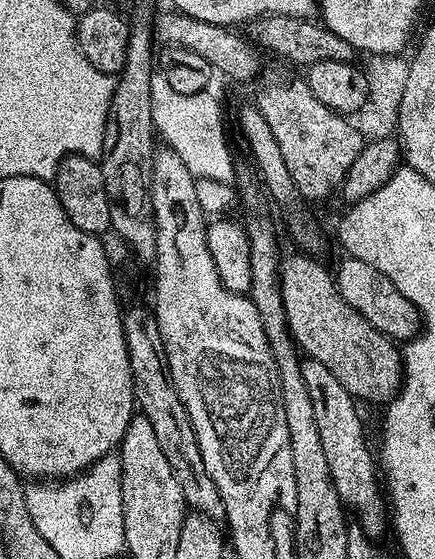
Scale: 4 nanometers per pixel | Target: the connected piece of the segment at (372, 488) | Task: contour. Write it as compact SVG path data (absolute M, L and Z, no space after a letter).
M304 358L300 364L306 392L313 402L314 423L321 437L321 449L325 449L325 461L329 461L329 473L333 477L339 499L352 516L355 514L359 518L358 526L364 532L379 535L383 531L385 491L379 488L381 475L377 470L377 459L371 456L367 448L367 437L363 433L357 401L325 365L309 358Z

